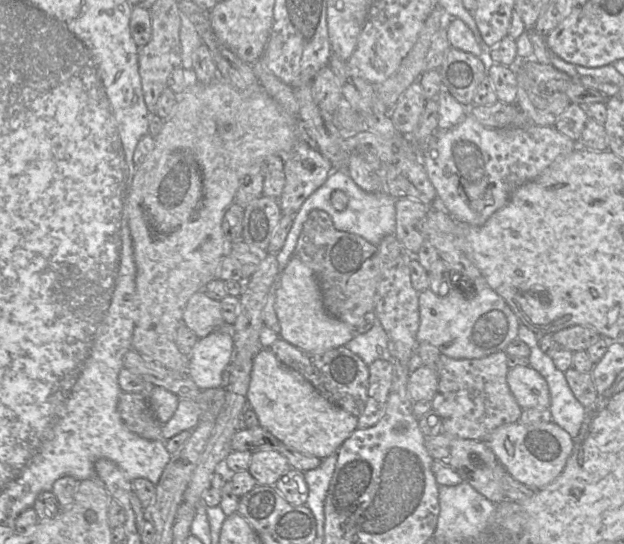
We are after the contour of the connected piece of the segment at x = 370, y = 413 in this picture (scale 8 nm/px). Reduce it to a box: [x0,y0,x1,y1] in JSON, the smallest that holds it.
[358,359,393,429]

